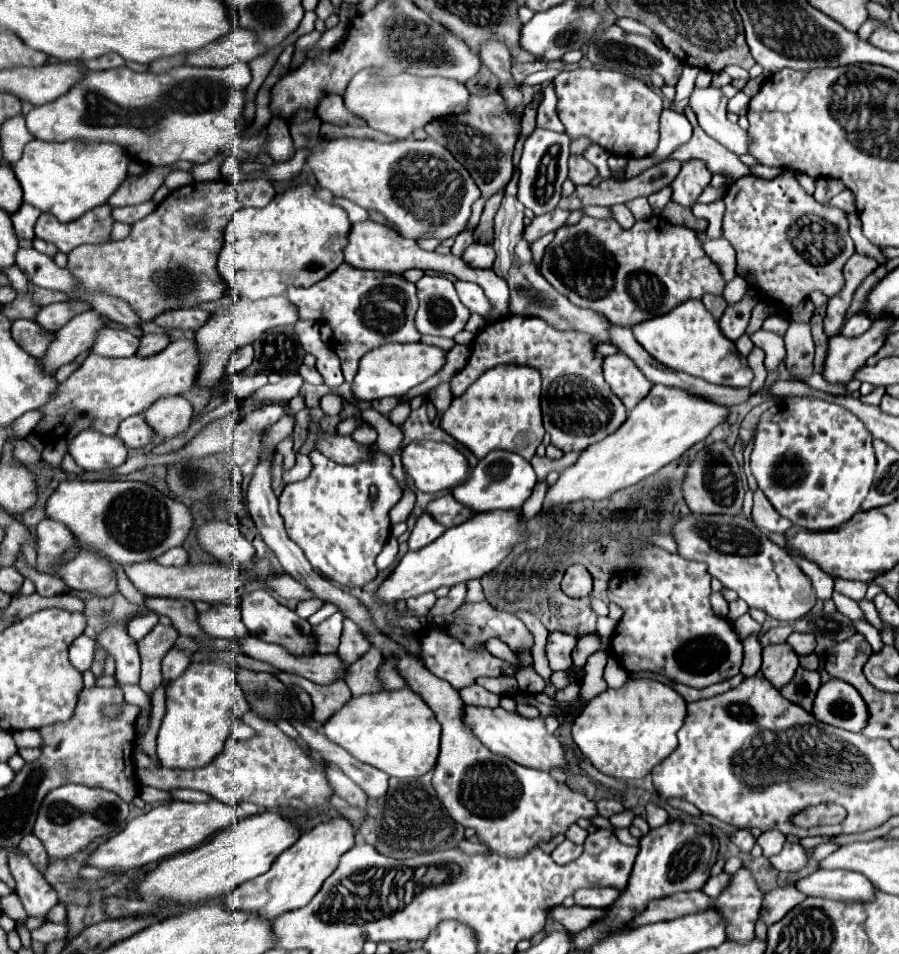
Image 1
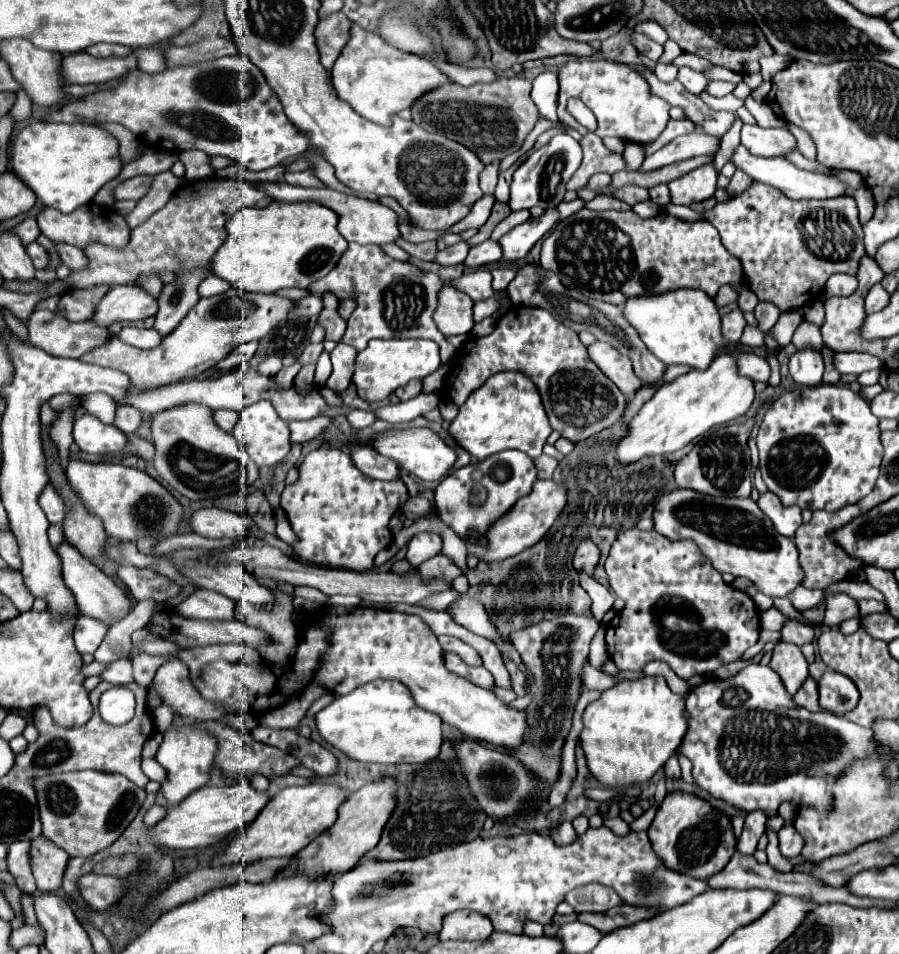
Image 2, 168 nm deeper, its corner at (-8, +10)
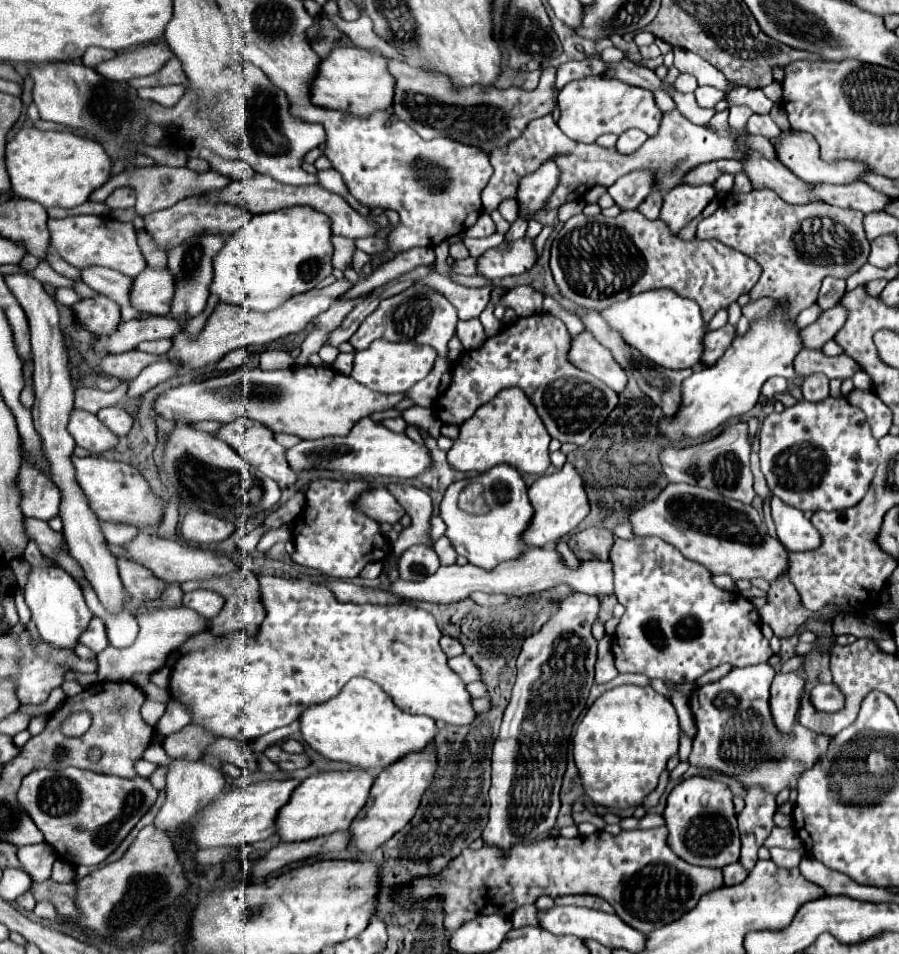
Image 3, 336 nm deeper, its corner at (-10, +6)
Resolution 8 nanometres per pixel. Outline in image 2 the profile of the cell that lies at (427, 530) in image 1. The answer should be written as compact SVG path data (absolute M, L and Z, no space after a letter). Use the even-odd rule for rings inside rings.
M418 534L408 542L406 560L412 568L418 568L422 562L434 558L442 550L442 538L438 534Z

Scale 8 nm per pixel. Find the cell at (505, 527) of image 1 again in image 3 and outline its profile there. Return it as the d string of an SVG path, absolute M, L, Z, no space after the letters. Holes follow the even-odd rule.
M566 462L562 470L550 474L550 476L540 476L528 488L528 496L534 506L534 516L522 534L522 542L526 546L554 548L556 540L562 538L564 534L572 532L588 514L588 498L584 492L584 480L570 462Z

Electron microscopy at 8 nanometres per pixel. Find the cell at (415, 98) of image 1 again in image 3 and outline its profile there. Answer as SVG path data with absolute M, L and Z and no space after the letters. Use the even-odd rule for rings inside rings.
M336 48L328 58L320 62L318 78L314 80L312 88L312 98L318 106L368 118L378 110L392 108L394 90L396 78L388 72L388 62L384 56L364 48Z

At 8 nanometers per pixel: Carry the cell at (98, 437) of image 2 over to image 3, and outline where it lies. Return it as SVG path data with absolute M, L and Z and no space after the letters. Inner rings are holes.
M74 410L68 430L72 438L76 440L76 446L88 450L90 454L102 454L118 444L118 436L110 432L98 418L96 414L84 412L84 410Z

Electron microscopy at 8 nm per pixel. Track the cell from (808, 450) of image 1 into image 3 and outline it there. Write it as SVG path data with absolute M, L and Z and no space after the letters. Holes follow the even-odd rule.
M832 398L820 402L802 400L794 406L784 408L784 412L772 412L764 418L760 426L760 466L766 476L768 488L782 502L806 512L818 510L846 510L858 504L866 490L870 488L870 480L878 468L878 440L872 436L870 424L864 412L852 406L846 398Z

